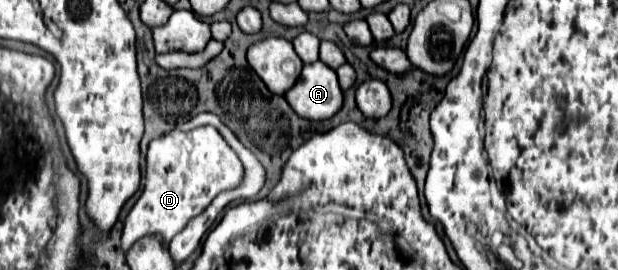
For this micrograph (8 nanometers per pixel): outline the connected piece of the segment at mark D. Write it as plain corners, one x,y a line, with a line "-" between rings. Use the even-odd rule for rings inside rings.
211,126
195,128
191,132
169,132
151,140
147,152
145,188
129,218
124,221
121,249
127,253
137,240
149,234
161,234
169,244
171,238
185,228
191,216
201,214
219,192
239,186
241,176
243,166
239,158

